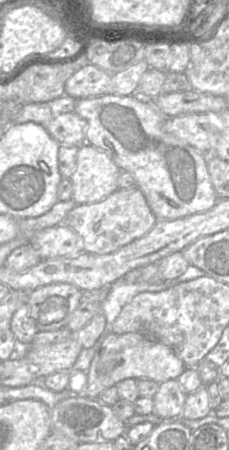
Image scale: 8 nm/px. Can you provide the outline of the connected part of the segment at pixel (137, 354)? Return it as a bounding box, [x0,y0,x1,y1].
[83,332,185,398]

